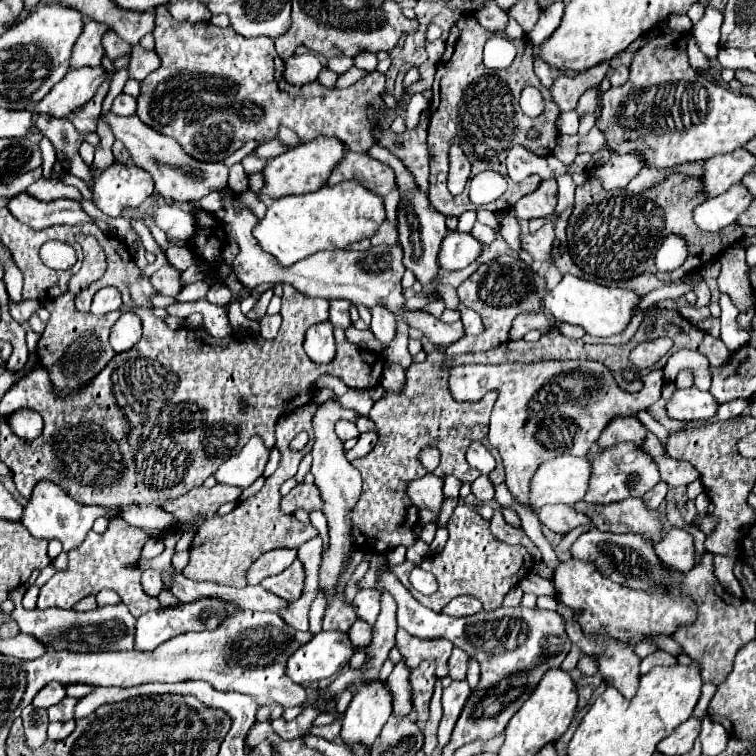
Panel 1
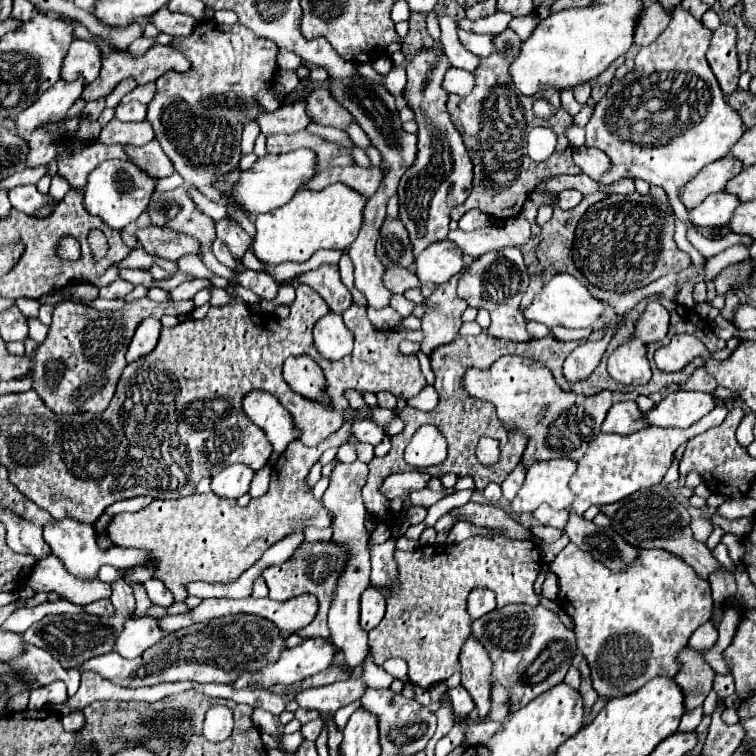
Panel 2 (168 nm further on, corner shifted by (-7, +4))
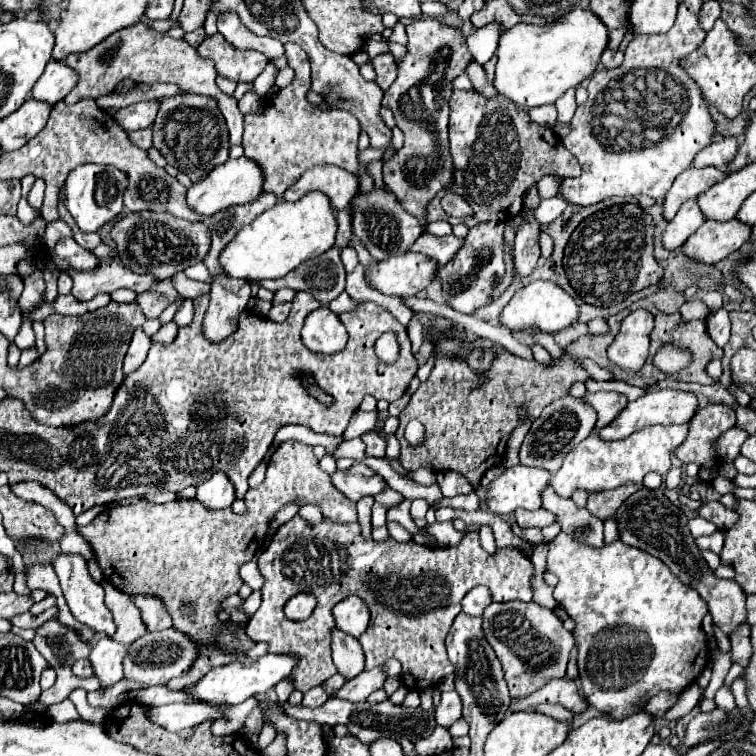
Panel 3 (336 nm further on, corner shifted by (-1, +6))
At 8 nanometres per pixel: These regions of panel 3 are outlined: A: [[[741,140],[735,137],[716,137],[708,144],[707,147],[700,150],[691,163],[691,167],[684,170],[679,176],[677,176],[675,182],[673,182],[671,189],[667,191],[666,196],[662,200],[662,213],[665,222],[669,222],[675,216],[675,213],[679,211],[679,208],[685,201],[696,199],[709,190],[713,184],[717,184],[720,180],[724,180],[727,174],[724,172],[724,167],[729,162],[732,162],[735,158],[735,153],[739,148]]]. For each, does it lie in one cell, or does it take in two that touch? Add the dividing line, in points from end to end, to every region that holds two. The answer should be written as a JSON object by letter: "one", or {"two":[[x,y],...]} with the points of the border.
{"A":{"two":[[691,167],[714,166],[723,169]]}}

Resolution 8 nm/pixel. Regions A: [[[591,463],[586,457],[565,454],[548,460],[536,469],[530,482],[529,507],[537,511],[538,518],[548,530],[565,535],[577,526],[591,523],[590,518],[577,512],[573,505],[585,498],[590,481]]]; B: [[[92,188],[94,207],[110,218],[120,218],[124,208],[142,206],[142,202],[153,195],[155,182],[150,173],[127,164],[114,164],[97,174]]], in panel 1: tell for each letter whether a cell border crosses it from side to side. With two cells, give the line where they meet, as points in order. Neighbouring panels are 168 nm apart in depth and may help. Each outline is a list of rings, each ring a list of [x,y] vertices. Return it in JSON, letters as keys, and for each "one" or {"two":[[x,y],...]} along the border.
{"A":{"two":[[572,506],[566,503],[553,503],[544,504],[536,510]]},"B":"one"}

